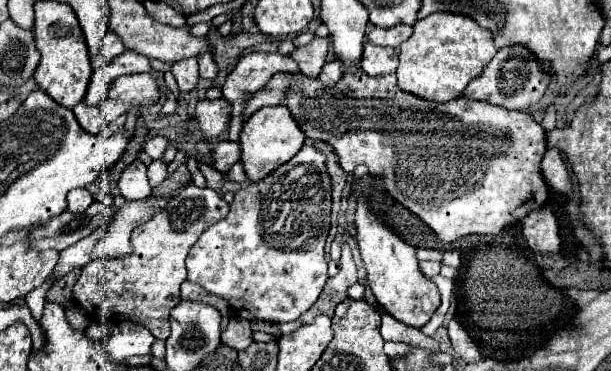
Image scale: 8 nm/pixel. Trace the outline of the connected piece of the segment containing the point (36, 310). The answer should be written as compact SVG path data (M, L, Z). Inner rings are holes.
M44 283L44 285L40 285L38 289L34 289L32 293L26 295L26 305L30 307L32 317L34 317L36 321L40 321L40 317L42 317L42 313L44 313L44 303L46 303L44 299L46 299L48 287L50 287L50 283Z

